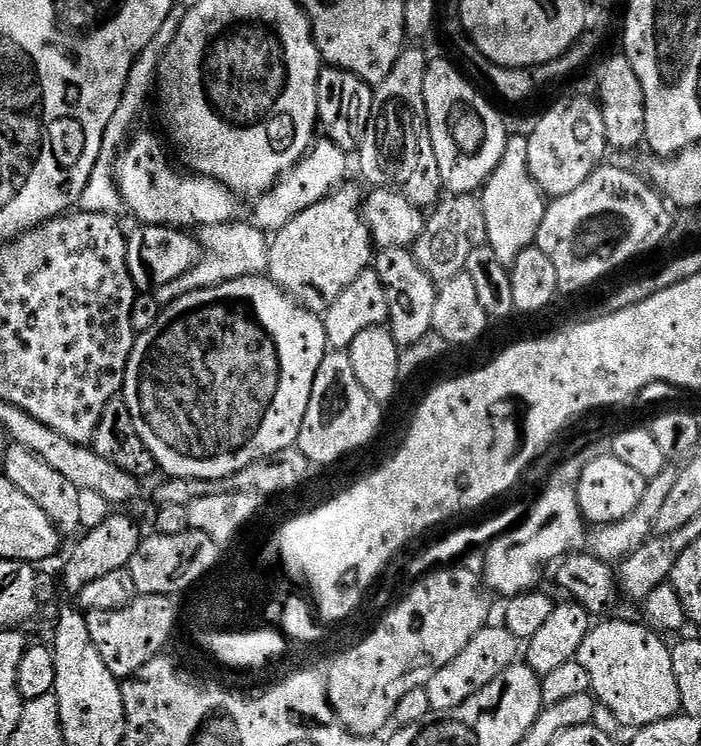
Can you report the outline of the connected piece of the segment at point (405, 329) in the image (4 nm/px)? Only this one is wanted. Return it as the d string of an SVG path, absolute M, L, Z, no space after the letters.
M381 248L374 256L374 271L382 278L388 292L388 323L391 332L400 346L418 343L432 331L434 322L434 302L438 291L437 281L432 280L418 266L415 251L406 248Z

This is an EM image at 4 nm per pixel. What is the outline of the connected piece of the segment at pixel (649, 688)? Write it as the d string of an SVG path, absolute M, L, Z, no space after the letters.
M623 618L608 619L601 619L591 625L575 656L575 659L582 662L583 668L590 673L592 695L611 710L614 718L618 718L618 722L625 729L639 730L677 715L680 712L680 695L678 682L674 678L672 650L667 643L664 645L665 637L644 622L633 622Z

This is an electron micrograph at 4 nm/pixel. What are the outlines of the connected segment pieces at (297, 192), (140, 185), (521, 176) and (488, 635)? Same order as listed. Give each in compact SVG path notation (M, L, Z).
M317 139L307 154L287 174L280 177L274 187L255 201L256 227L265 233L275 234L282 226L286 226L286 222L298 218L302 210L310 210L314 202L322 202L332 195L347 181L344 179L348 176L348 160L350 160L349 153L343 152L333 140Z
M136 130L131 133L126 147L119 153L114 179L120 188L124 208L132 211L140 224L167 224L192 230L192 227L202 229L237 219L237 197L229 188L210 176L184 172L179 172L172 165L163 142L154 133Z
M509 135L508 145L502 154L502 162L498 162L494 174L490 174L479 197L482 214L486 214L487 247L494 250L494 254L501 262L511 266L522 250L535 245L536 235L542 226L542 218L548 209L546 193L532 175L532 162L528 159L527 135Z
M486 626L478 634L474 634L474 638L470 638L466 650L462 650L462 654L458 654L450 662L446 662L446 666L438 669L434 678L430 678L430 682L424 685L433 712L454 710L454 706L462 706L462 702L466 702L466 698L478 694L478 690L482 690L482 686L486 686L486 682L494 682L494 678L498 678L498 674L502 674L502 670L517 663L522 652L521 641L516 640L514 634L510 634L510 630L506 630L503 626L492 627Z

